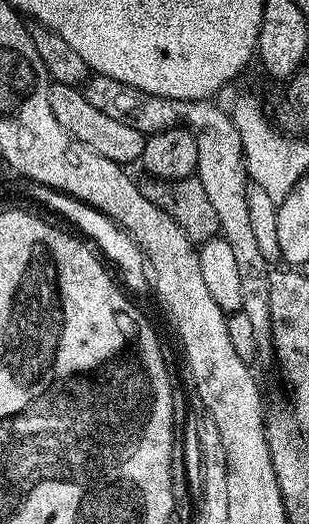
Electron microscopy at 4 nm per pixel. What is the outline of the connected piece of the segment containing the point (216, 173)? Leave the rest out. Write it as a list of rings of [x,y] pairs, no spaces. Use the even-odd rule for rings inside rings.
[[[93,73],[84,82],[83,92],[87,103],[95,107],[98,111],[104,111],[110,119],[115,119],[119,123],[127,123],[135,127],[143,134],[157,133],[161,129],[172,129],[177,126],[189,129],[193,133],[195,143],[199,147],[199,163],[195,176],[203,183],[203,188],[207,190],[207,199],[211,199],[211,207],[217,216],[220,236],[225,238],[227,243],[231,243],[231,251],[235,251],[235,264],[239,274],[239,295],[241,296],[240,312],[251,319],[255,343],[260,356],[267,359],[273,357],[273,332],[271,331],[271,261],[259,251],[259,242],[255,239],[255,231],[251,228],[251,211],[247,211],[247,174],[245,172],[245,152],[243,143],[239,135],[239,127],[235,127],[232,116],[225,113],[214,102],[209,99],[200,101],[184,101],[183,99],[171,99],[163,95],[151,95],[147,91],[139,91],[127,83],[119,83],[119,79],[111,79],[102,73]]]

